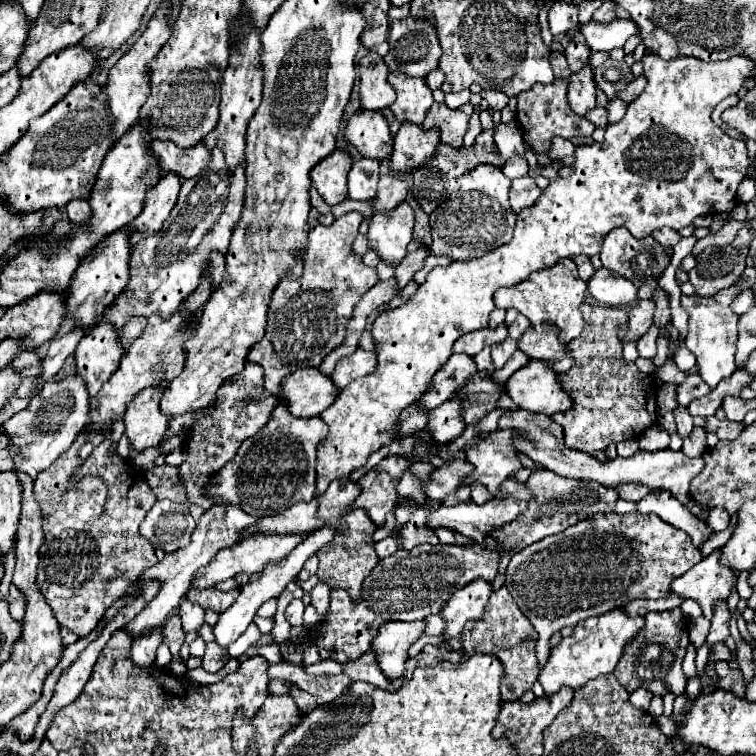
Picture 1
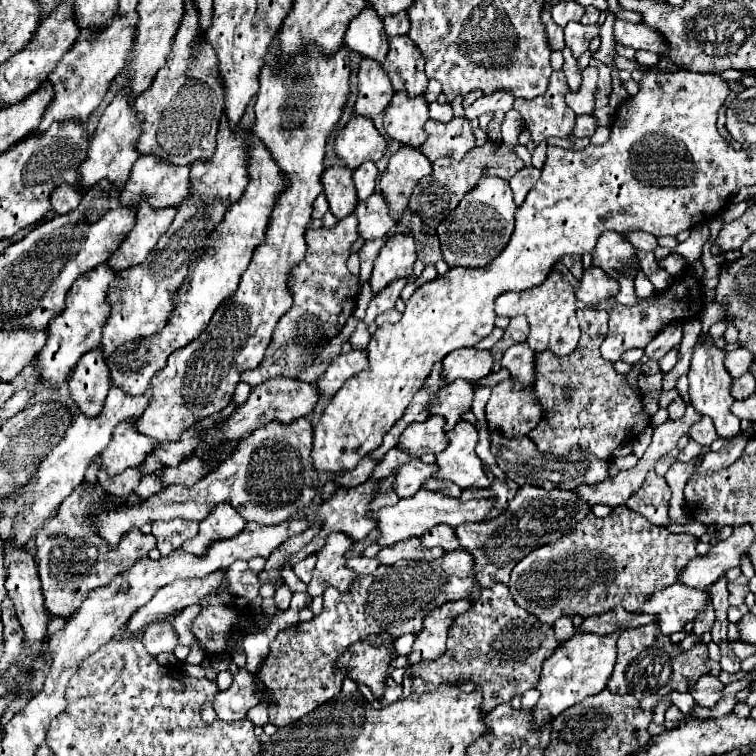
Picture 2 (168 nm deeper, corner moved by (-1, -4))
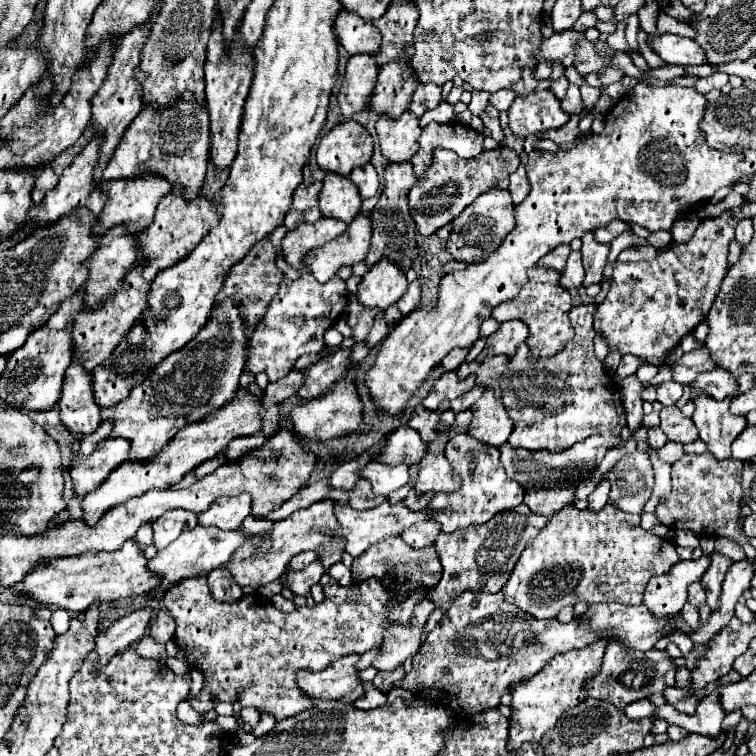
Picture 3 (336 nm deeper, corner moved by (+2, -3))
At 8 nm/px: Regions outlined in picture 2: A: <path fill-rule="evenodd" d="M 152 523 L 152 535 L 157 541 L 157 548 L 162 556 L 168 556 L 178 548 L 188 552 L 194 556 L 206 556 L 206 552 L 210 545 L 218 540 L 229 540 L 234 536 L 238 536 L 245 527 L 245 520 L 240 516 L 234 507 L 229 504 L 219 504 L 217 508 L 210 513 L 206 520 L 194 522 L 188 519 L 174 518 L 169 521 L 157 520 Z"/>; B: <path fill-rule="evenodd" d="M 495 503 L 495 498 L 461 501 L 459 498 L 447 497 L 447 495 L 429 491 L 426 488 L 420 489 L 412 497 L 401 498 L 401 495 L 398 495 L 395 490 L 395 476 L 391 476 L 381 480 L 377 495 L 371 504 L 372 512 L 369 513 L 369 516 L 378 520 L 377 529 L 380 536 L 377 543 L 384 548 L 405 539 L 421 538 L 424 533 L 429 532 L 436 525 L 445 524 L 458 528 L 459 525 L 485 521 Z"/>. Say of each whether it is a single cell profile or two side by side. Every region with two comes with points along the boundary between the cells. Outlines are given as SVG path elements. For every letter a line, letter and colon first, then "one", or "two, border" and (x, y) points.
A: two, border (199, 522), (197, 533), (193, 537), (188, 538), (181, 547)
B: two, border (401, 498), (391, 505), (382, 506), (372, 512)

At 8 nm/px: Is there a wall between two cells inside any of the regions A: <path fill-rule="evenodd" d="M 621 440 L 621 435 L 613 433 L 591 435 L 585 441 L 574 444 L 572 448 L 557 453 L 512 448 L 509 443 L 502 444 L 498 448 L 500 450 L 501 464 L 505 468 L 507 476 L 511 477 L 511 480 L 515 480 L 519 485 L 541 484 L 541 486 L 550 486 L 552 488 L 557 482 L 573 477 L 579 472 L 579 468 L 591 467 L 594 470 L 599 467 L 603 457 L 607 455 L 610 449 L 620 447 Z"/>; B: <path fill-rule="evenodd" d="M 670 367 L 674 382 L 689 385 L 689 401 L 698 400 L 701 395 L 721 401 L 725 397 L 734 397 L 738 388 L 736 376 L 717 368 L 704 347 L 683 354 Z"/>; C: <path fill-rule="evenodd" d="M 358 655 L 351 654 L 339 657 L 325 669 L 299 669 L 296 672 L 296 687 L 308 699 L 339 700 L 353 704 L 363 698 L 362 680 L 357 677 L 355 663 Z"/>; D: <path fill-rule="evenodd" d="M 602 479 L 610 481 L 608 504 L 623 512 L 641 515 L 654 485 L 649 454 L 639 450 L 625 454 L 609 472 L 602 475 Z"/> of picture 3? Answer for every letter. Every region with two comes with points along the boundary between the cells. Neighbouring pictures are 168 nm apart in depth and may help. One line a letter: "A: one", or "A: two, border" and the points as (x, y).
A: one
B: two, border (715, 368), (700, 372), (689, 384)
C: one
D: one

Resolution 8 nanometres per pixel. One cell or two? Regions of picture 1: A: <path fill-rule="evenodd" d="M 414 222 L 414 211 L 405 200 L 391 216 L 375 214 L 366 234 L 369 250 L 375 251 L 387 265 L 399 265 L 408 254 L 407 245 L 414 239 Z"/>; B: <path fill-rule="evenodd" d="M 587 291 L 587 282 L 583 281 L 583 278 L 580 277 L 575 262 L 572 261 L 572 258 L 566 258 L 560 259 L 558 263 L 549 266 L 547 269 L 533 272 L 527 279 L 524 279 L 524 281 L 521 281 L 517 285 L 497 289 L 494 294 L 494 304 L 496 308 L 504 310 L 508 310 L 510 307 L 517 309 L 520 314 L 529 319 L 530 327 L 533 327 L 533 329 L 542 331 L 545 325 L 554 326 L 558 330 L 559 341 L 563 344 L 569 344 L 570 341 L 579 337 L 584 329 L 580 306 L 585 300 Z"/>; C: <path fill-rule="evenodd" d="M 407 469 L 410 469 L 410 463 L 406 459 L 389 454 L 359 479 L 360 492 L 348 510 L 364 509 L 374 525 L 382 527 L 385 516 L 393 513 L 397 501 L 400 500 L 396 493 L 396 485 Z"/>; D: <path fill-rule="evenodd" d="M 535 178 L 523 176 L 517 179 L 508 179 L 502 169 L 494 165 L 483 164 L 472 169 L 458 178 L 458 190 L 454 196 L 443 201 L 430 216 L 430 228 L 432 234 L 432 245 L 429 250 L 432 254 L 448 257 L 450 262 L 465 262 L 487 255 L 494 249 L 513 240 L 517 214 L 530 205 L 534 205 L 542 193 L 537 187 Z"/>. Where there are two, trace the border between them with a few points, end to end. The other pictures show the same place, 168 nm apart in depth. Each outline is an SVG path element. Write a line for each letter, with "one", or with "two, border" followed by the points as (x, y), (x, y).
A: one
B: one
C: one
D: two, border (512, 180), (509, 187), (509, 203), (516, 214)

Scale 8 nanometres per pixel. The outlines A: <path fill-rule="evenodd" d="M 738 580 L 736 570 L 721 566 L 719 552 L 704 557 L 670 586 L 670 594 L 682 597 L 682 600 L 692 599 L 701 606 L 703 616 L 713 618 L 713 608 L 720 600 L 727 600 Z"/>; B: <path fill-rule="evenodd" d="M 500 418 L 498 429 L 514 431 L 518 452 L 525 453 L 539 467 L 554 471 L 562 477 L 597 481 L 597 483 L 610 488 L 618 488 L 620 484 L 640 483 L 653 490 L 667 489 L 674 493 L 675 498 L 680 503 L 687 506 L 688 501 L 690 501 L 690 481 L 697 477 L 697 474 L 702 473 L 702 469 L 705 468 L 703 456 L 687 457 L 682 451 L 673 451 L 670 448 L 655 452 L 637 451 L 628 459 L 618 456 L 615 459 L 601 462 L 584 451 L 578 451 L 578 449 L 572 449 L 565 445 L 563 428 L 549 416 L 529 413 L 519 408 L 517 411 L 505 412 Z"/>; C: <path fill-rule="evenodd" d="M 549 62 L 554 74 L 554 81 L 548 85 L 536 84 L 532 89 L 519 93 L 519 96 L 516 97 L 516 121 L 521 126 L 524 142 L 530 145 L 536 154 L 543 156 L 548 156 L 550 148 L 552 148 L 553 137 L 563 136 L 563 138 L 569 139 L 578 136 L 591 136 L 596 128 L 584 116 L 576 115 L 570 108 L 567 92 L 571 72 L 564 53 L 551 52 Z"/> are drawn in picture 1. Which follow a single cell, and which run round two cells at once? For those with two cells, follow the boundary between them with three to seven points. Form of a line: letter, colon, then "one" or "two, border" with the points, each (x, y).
A: one
B: one
C: one

